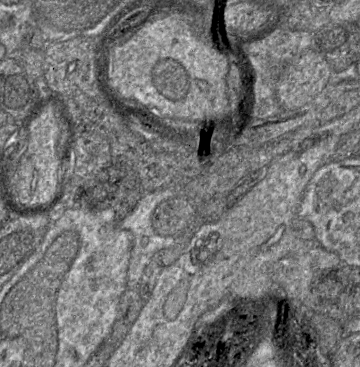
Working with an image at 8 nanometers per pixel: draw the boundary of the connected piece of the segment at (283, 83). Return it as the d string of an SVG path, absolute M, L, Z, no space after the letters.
M309 48L297 54L277 81L280 105L285 110L306 105L329 84L330 76L331 67L319 51Z

